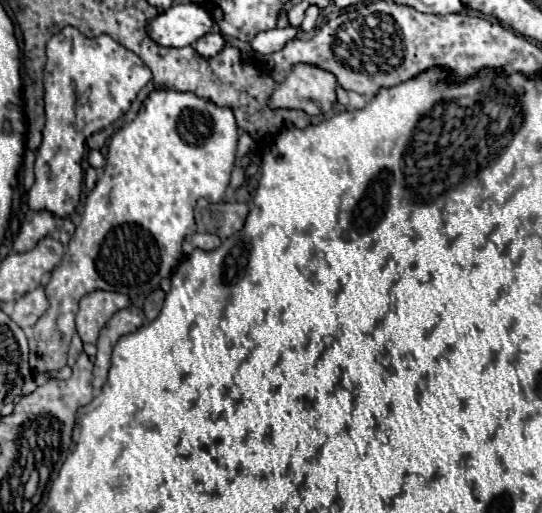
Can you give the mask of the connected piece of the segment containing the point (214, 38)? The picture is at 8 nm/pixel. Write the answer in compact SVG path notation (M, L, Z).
M210 32L206 34L204 38L200 38L196 44L194 44L194 50L198 54L202 54L202 58L214 58L214 54L218 54L222 48L224 48L224 38L222 34L218 32Z

